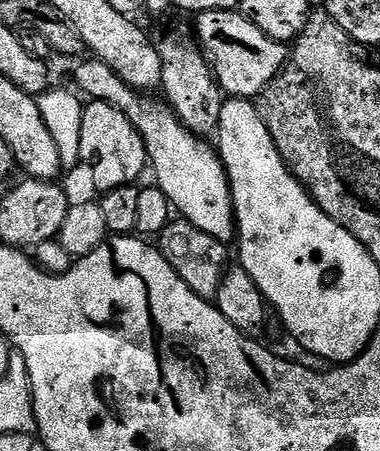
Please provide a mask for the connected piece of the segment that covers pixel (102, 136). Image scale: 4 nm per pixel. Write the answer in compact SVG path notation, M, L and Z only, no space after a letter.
M90 100L83 107L80 122L80 164L90 171L90 180L99 193L129 184L137 185L142 171L148 168L142 135L116 106L103 100Z

